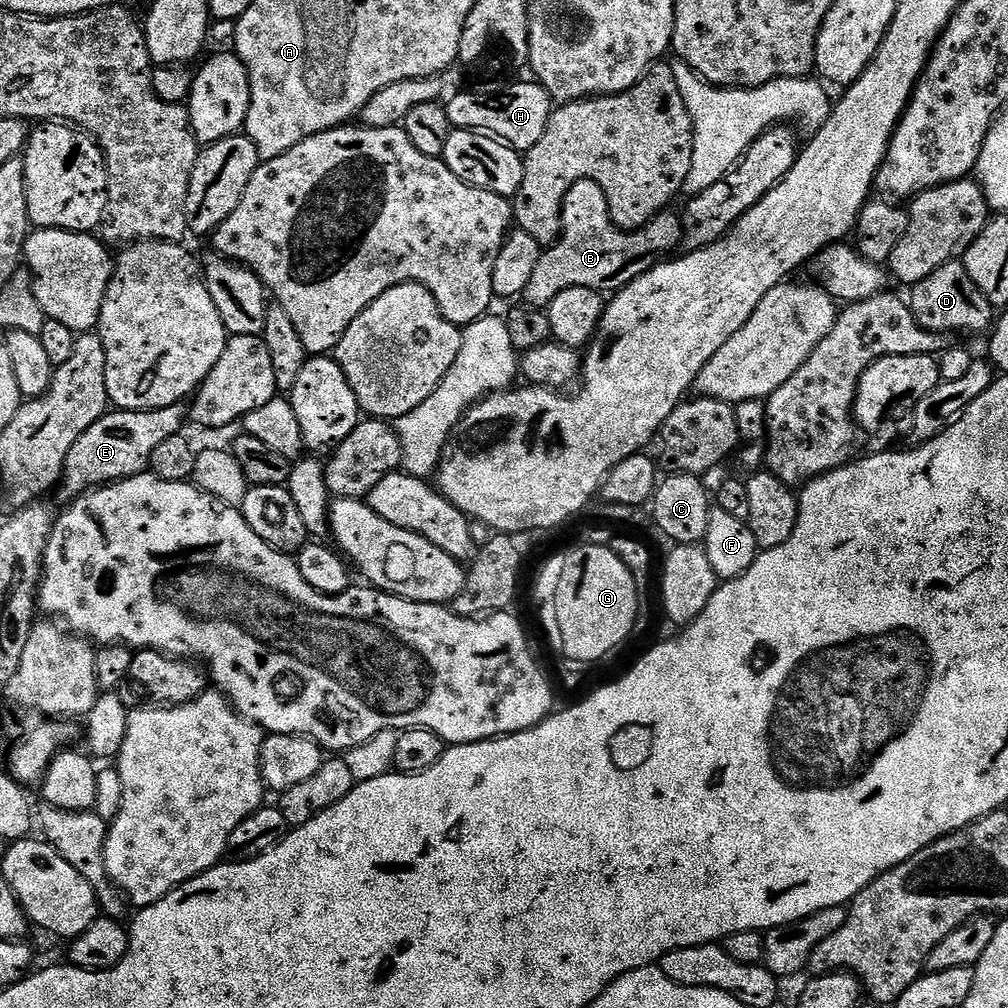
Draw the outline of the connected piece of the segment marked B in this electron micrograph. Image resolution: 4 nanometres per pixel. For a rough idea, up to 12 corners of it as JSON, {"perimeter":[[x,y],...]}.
{"perimeter":[[593,180],[570,186],[562,231],[523,299],[615,293],[681,247],[681,217],[625,232]]}

